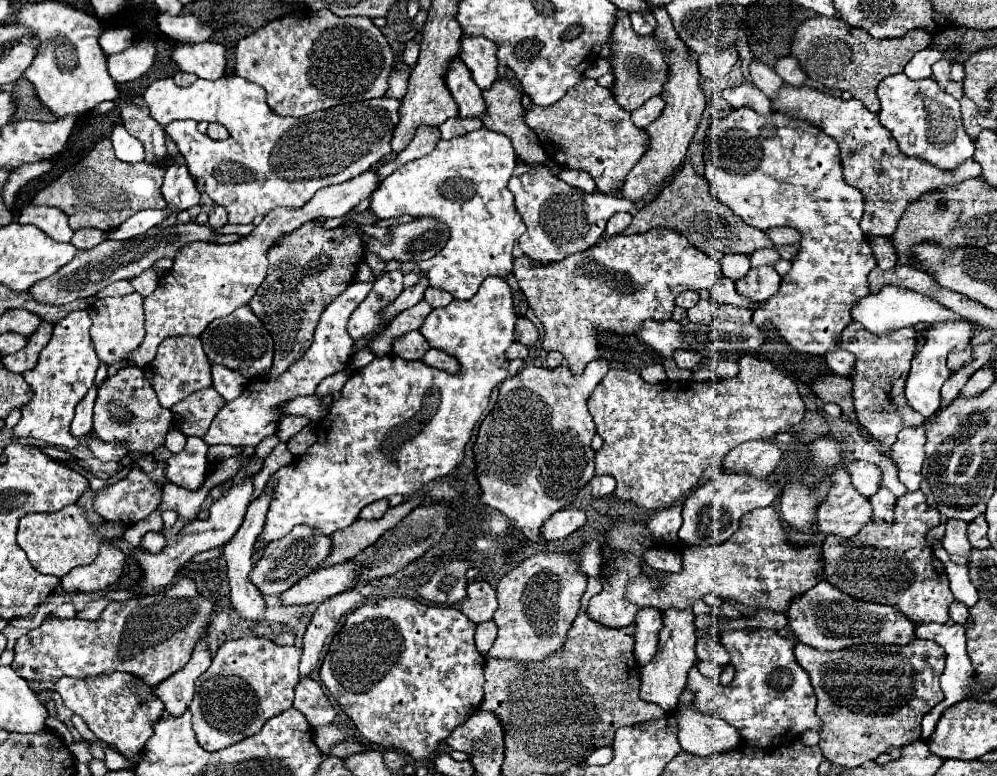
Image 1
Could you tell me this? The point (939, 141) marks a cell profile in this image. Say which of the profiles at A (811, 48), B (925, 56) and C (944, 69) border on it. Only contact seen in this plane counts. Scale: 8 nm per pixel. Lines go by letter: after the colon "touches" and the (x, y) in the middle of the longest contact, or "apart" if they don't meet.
A: touches (878, 85)
B: touches (915, 79)
C: touches (937, 82)

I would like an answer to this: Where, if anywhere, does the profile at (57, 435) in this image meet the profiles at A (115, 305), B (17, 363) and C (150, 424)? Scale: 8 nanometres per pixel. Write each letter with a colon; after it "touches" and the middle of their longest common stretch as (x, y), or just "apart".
A: touches (90, 336)
B: touches (41, 350)
C: touches (112, 442)

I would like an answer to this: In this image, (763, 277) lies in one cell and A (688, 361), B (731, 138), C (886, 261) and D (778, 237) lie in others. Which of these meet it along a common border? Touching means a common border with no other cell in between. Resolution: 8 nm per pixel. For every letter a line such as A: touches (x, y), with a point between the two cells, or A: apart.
A: apart
B: touches (775, 294)
C: apart
D: apart

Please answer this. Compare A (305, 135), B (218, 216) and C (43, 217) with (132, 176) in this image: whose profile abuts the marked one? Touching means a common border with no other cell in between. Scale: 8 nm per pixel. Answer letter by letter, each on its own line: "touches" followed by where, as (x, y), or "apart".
A: touches (147, 209)
B: apart
C: touches (56, 208)

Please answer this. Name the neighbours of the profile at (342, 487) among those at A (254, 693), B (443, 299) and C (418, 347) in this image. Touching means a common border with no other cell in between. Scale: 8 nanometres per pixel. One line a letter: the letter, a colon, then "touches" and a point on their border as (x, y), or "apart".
A: apart
B: touches (443, 306)
C: touches (405, 358)

